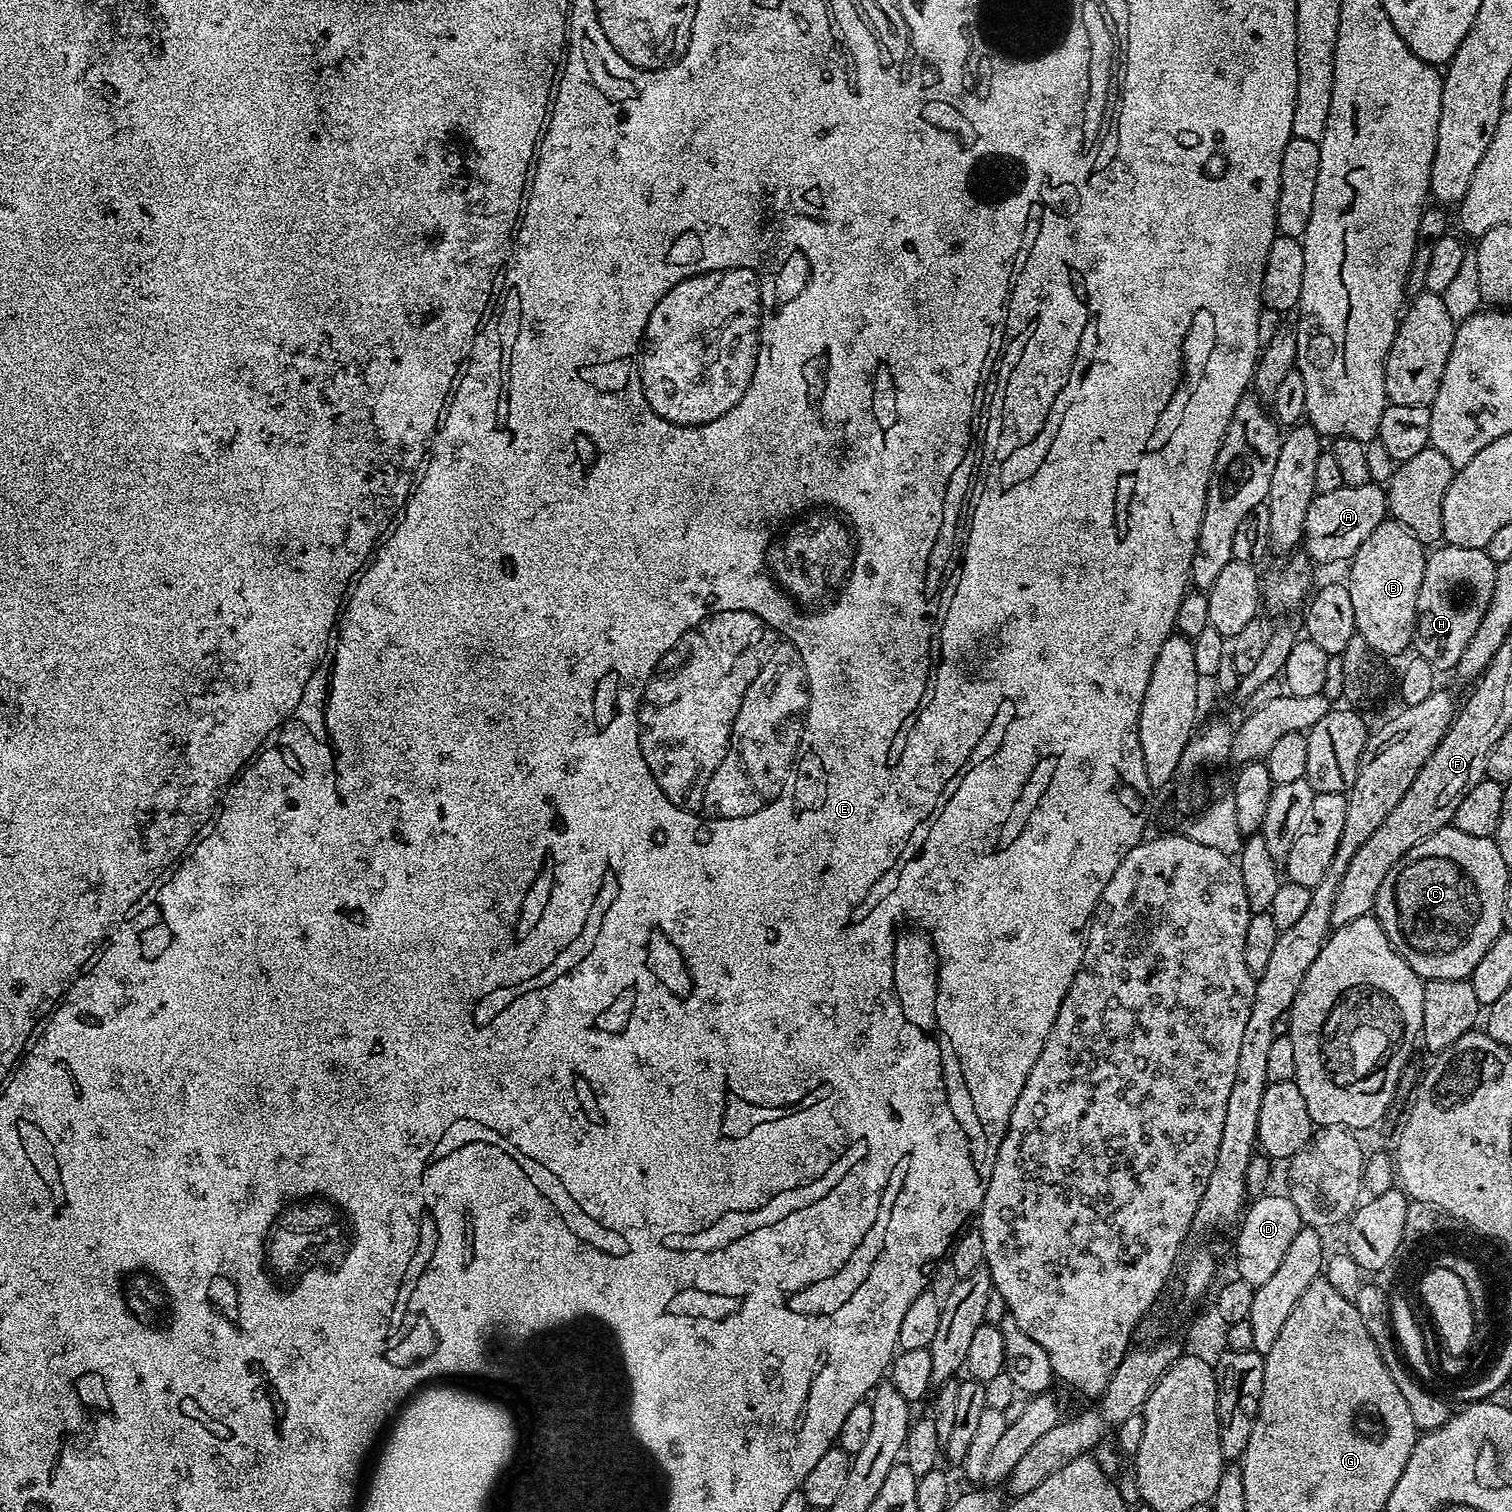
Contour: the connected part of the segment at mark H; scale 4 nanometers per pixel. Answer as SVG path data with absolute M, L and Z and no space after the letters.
M1448 544L1437 552L1429 551L1424 562L1422 586L1418 586L1416 629L1412 635L1415 655L1426 658L1437 673L1455 669L1462 650L1470 644L1490 594L1494 594L1496 564L1482 548Z

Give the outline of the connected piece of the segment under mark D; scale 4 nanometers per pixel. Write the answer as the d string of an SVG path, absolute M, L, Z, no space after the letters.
M1287 1194L1268 1195L1257 1195L1253 1199L1256 1201L1253 1204L1251 1201L1247 1205L1246 1211L1239 1221L1239 1224L1241 1223L1240 1233L1236 1236L1235 1275L1252 1285L1253 1288L1262 1286L1262 1282L1267 1282L1276 1273L1286 1250L1290 1247L1291 1240L1294 1239L1294 1234L1298 1234L1298 1230L1302 1227L1298 1206L1294 1206L1294 1202Z

